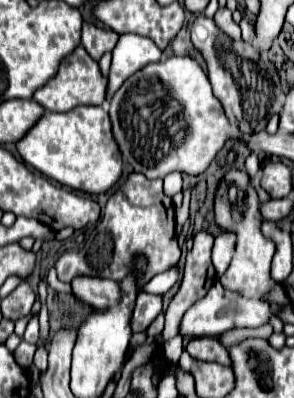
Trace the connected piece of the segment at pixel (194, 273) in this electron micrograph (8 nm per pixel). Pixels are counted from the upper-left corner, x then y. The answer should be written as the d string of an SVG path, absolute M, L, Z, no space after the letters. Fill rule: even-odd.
M200 231L194 235L194 247L186 255L184 277L182 277L180 289L172 297L166 309L166 325L162 331L166 339L178 335L178 325L186 309L192 307L196 301L200 301L210 289L210 285L216 281L216 273L210 261L212 243L214 243L214 237L206 231Z

